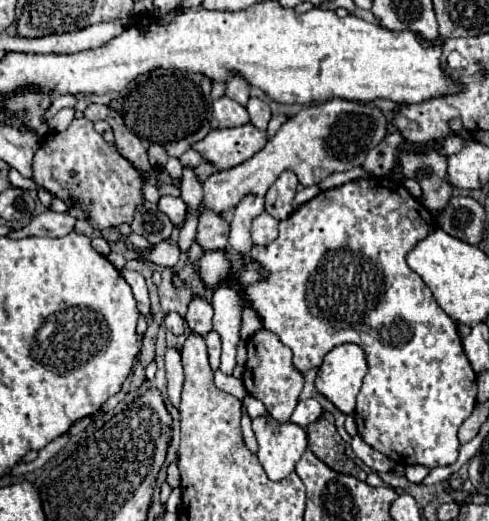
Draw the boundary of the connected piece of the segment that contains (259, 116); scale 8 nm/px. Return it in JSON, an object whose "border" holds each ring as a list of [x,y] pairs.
{"border":[[[249,98],[249,104],[247,104],[247,112],[251,116],[251,124],[257,126],[259,130],[265,130],[269,120],[271,120],[271,108],[267,106],[267,102],[259,100],[259,98]]]}

